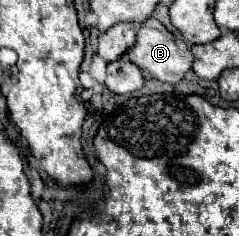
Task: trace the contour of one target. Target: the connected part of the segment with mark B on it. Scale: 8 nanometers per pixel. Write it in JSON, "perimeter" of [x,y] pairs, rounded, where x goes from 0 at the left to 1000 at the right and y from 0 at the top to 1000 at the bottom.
{"perimeter":[[[628,72],[619,89],[594,97],[594,114],[577,123],[569,148],[569,191],[536,216],[536,242],[552,267],[569,267],[594,301],[628,309],[644,335],[686,343],[686,352],[753,352],[770,309],[787,292],[803,292],[803,225],[795,199],[753,165],[736,165],[669,89],[653,89],[644,72]]]}

